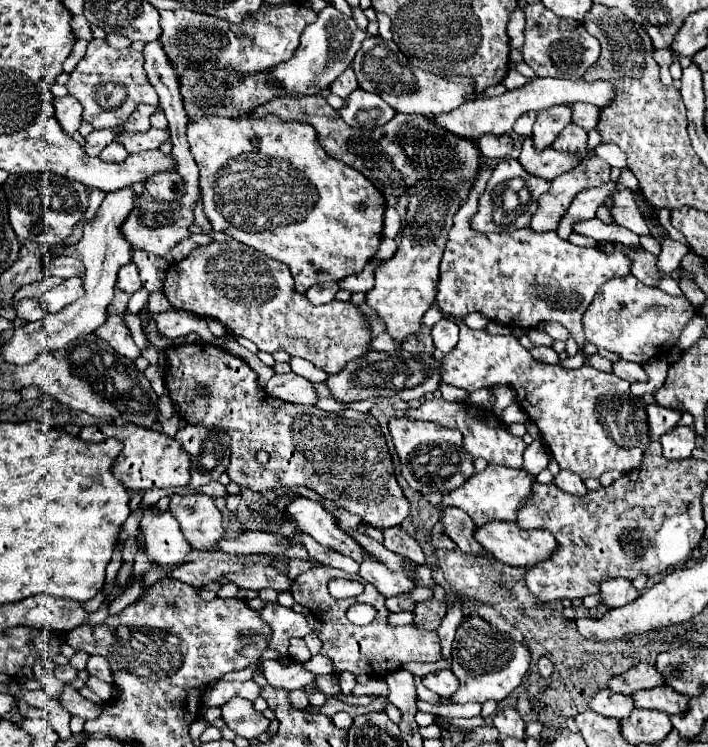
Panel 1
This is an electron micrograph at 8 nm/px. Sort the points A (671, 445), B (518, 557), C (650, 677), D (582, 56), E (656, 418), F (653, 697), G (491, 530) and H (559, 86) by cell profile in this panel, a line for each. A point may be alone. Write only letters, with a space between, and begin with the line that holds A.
A
B G
C
D
E
F
H

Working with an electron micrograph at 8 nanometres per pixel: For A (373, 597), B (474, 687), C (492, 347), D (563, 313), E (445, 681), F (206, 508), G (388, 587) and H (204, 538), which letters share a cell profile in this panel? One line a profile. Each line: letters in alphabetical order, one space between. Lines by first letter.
A
B
C
D
E
F H
G

